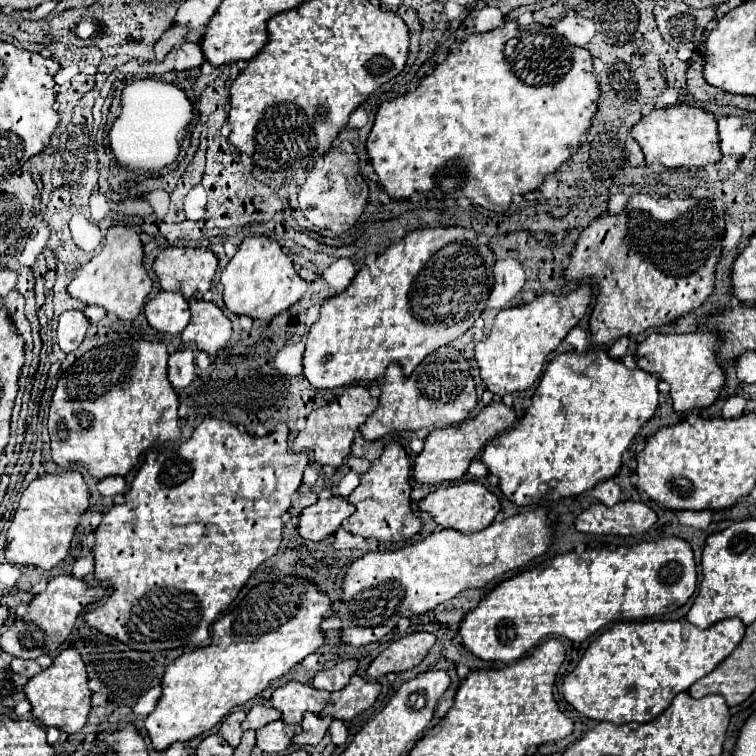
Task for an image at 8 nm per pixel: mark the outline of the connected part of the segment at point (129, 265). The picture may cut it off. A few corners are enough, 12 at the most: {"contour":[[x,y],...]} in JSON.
{"contour":[[112,226],[68,294],[120,320],[144,308],[152,280],[138,234]]}

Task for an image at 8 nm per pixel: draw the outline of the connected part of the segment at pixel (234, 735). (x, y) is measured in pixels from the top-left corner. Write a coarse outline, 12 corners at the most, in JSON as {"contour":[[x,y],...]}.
{"contour":[[244,710],[222,720],[220,734],[236,748],[242,738]]}

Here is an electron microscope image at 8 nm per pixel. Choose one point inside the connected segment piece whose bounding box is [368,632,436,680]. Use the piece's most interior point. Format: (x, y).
(407, 652)

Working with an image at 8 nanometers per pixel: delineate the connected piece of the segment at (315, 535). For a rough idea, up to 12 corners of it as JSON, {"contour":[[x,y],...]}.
{"contour":[[342,496],[300,514],[298,534],[318,542],[336,534],[354,506]]}

